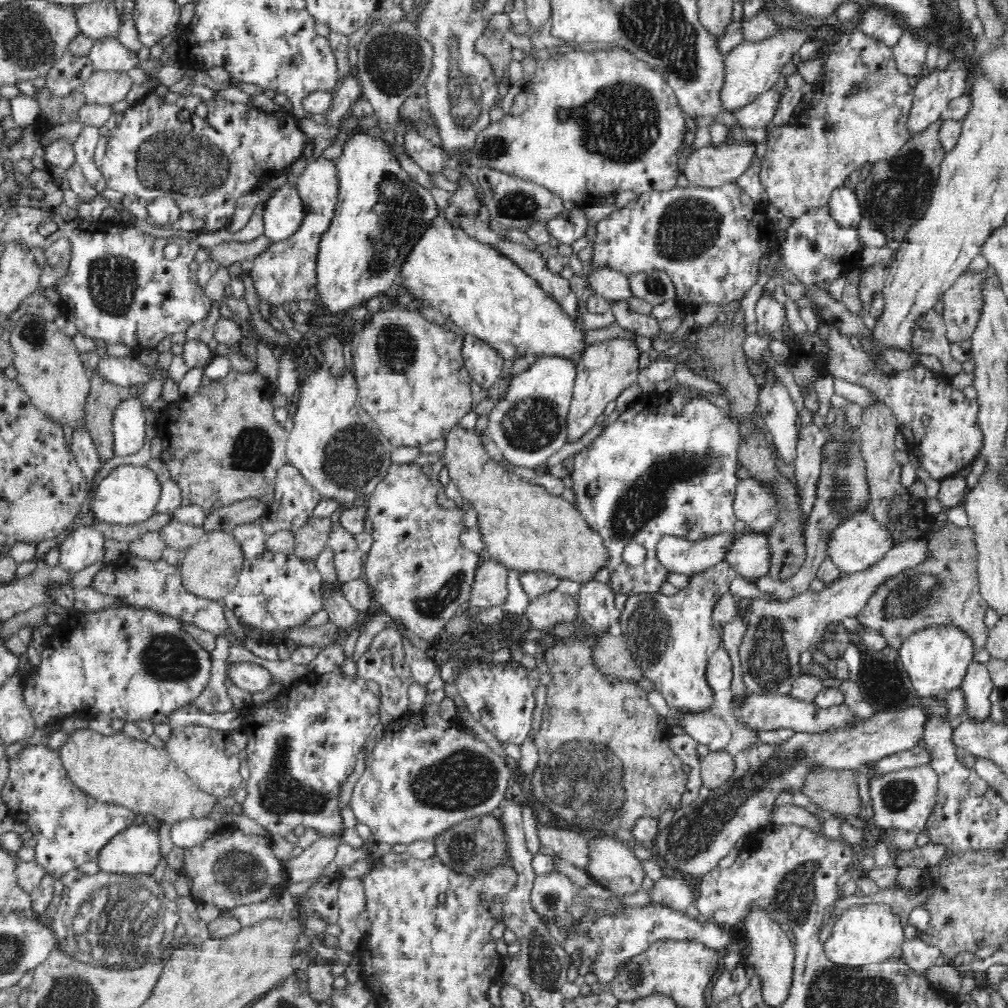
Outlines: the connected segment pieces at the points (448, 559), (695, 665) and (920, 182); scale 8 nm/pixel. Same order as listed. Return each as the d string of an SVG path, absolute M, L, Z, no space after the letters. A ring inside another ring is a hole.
M390 463L388 468L385 470L385 475L375 484L374 488L369 492L368 496L368 517L372 521L372 538L373 543L371 549L366 553L365 563L364 563L364 577L371 588L373 593L373 598L377 602L380 602L382 608L386 613L392 617L393 621L404 624L406 629L412 631L418 637L428 640L432 636L436 636L438 632L442 632L445 629L445 625L455 618L456 615L467 609L467 602L469 601L471 590L476 578L476 570L480 566L483 555L479 555L477 552L470 551L464 543L462 543L462 536L466 532L466 524L464 524L464 516L466 516L466 510L464 506L446 506L442 504L440 500L440 494L442 494L442 482L434 476L428 476L424 472L424 468L420 464L416 463Z
M726 560L703 573L695 573L686 588L675 596L666 596L664 602L676 602L676 608L670 604L658 606L668 618L670 627L666 649L660 660L651 668L642 669L642 678L650 680L654 689L664 696L671 712L679 714L704 714L716 708L716 693L708 680L707 669L710 658L723 643L722 632L718 631L712 621L714 603L721 594L728 592L730 583L738 576L734 565ZM670 612L678 612L672 616Z
M939 121L930 123L904 143L891 158L872 165L868 178L863 182L854 181L852 188L860 204L863 219L878 229L886 241L902 241L928 211L932 192L939 180L940 162L944 158L944 148L936 136Z

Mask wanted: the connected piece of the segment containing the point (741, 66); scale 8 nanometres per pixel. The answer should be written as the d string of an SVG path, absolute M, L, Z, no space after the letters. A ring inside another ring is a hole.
M791 28L786 31L788 31L788 34L772 38L772 40L764 40L764 42L750 44L750 42L745 41L725 54L725 81L720 89L719 96L722 114L736 115L736 112L740 112L742 108L750 106L759 94L774 86L781 68L786 62L790 61L791 50L800 48L804 40L807 39L802 32L796 32Z

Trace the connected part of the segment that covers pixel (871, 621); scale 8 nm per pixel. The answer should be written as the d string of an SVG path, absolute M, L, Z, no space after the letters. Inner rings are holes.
M948 521L944 528L928 536L934 558L920 568L902 572L884 582L868 604L859 612L860 620L886 638L888 646L900 649L908 636L935 625L954 627L972 643L973 655L987 659L989 630L986 627L986 599L980 591L976 533L968 526L958 527Z

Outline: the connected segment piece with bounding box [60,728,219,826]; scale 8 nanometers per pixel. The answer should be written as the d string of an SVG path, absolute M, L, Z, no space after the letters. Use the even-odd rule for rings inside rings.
M87 728L68 735L68 742L60 748L60 752L72 782L93 800L103 804L121 806L135 815L152 814L161 824L168 826L180 824L190 818L210 818L216 810L219 798L212 793L204 792L186 772L179 770L178 764L171 758L166 748L153 746L148 741L141 741L121 732L105 736Z

